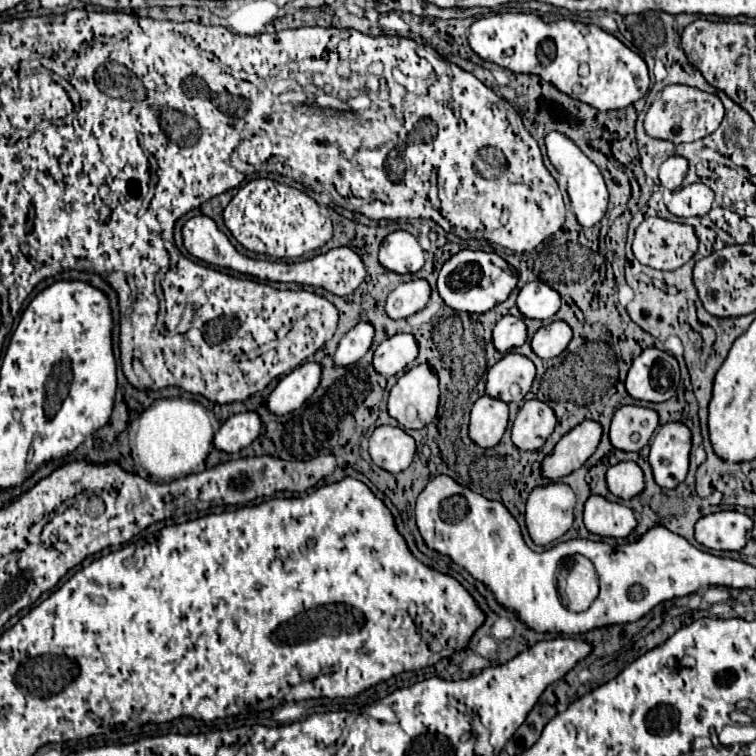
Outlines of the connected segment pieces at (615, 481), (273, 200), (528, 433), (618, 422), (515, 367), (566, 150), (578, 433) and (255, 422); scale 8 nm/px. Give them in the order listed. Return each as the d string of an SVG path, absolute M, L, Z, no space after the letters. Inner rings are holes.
M618 462L616 466L608 468L606 484L614 496L630 500L644 490L644 474L636 462Z
M268 178L252 180L238 190L224 210L224 224L246 250L272 258L300 258L332 238L330 218L320 214L320 206L310 196Z
M528 400L512 424L512 442L520 450L538 450L552 434L556 426L556 416L540 400Z
M622 406L610 424L610 442L624 452L638 452L658 428L658 414L644 406Z
M510 352L488 370L486 394L506 404L520 402L530 392L534 376L534 364L526 356Z
M556 130L550 132L550 134L546 134L544 144L546 144L548 158L550 158L552 166L562 176L568 178L568 196L570 196L576 220L584 228L590 228L590 226L598 224L602 220L604 212L606 212L606 206L608 206L608 190L606 190L606 184L604 184L604 178L602 178L598 166L568 136L564 136L564 134L556 132Z
M584 420L582 424L572 428L542 460L540 466L542 476L548 480L558 480L562 476L572 474L592 456L600 438L602 438L600 424L592 420Z
M254 412L230 416L214 434L214 446L220 452L236 454L260 434L260 418Z

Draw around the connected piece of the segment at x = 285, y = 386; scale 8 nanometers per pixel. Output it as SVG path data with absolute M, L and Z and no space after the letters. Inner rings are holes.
M306 362L284 376L278 386L268 396L268 410L276 416L298 410L318 388L320 366L316 362Z

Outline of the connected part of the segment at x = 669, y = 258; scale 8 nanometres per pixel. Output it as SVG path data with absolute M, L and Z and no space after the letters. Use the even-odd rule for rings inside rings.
M644 218L644 222L636 228L632 252L640 264L652 266L656 270L676 270L678 266L686 264L698 248L698 240L692 226L668 222L662 218Z

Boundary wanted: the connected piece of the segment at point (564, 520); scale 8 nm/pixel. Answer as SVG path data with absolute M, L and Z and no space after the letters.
M566 484L538 486L526 502L526 528L534 544L546 546L564 536L574 522L574 492Z

